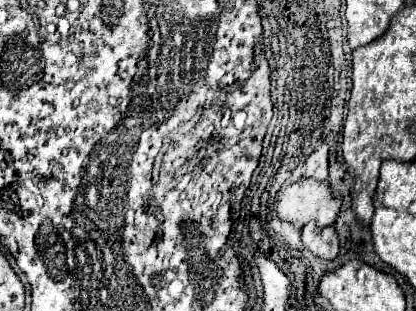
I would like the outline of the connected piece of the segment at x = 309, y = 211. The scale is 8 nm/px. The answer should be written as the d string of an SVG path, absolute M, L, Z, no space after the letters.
M300 178L286 190L286 194L282 194L278 202L278 216L298 228L310 220L318 222L320 228L326 228L328 224L334 224L340 206L342 198L330 190L328 180L320 182Z

